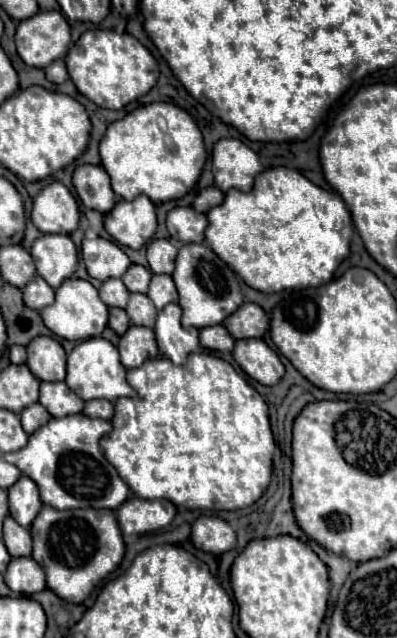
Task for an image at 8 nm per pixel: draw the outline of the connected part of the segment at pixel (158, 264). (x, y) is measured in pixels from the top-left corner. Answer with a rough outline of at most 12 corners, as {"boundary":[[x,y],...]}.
{"boundary":[[169,239],[147,245],[151,273],[171,275],[177,249]]}

